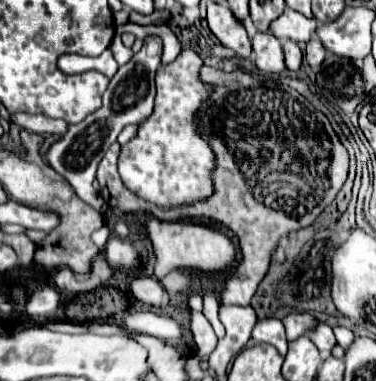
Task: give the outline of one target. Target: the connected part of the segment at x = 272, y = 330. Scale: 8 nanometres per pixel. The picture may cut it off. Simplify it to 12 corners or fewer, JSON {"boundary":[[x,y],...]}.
{"boundary":[[276,317],[260,319],[252,337],[286,355],[286,331]]}

